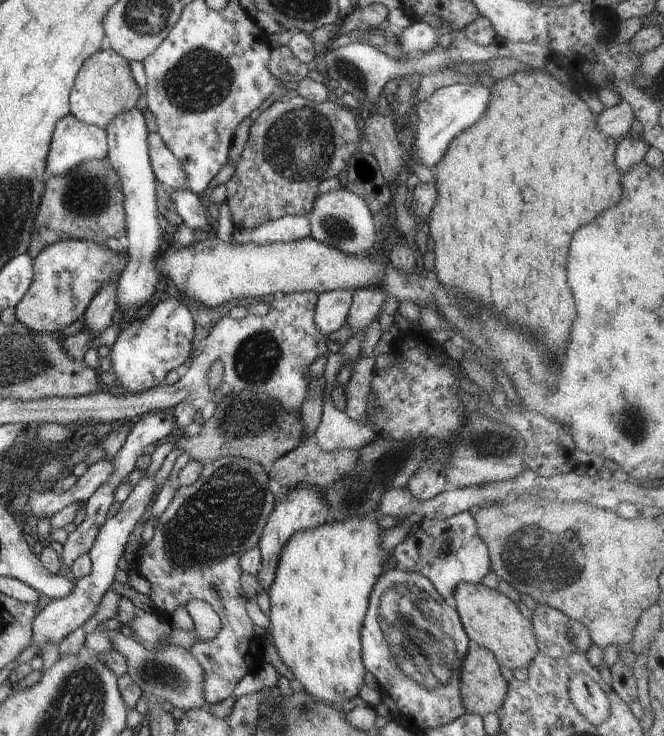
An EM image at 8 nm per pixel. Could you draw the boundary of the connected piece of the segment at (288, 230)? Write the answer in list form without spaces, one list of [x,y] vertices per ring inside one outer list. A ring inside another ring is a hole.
[[[306,214],[285,215],[266,222],[254,229],[234,227],[233,243],[271,244],[288,243],[311,235],[309,218]]]

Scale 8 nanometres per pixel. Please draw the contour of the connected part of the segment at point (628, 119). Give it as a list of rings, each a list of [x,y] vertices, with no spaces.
[[[621,100],[618,103],[614,103],[612,107],[606,107],[606,109],[597,116],[598,130],[606,136],[612,136],[612,138],[619,140],[625,135],[636,120],[634,116],[634,110],[628,102]]]

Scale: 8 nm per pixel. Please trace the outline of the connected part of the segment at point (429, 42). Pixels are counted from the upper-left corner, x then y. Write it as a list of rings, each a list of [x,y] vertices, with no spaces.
[[[414,20],[408,28],[402,30],[402,34],[398,36],[398,44],[400,44],[400,50],[405,53],[426,53],[438,47],[438,39],[446,32],[450,33],[450,30],[446,29],[444,25],[434,29],[426,22]]]

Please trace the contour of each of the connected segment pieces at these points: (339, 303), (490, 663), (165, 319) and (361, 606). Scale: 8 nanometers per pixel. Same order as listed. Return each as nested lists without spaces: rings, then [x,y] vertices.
[[[335,289],[319,294],[313,322],[324,337],[336,333],[347,322],[353,292],[352,289]]]
[[[485,647],[472,648],[466,654],[461,669],[460,695],[466,714],[483,718],[490,713],[496,713],[508,694],[507,682],[502,668],[490,650]]]
[[[166,298],[158,302],[148,316],[138,319],[130,319],[130,322],[118,334],[118,339],[112,345],[112,353],[109,358],[112,361],[111,372],[116,376],[118,393],[142,393],[156,386],[164,384],[165,377],[172,370],[183,370],[188,358],[193,355],[193,340],[195,337],[196,313],[190,312],[190,308],[176,298]]]
[[[376,514],[372,515],[358,515],[355,518],[345,519],[338,523],[325,523],[323,526],[316,529],[301,531],[295,533],[287,543],[287,546],[282,552],[280,563],[278,564],[276,575],[273,584],[269,587],[270,598],[270,627],[268,635],[270,641],[278,651],[278,657],[284,662],[284,665],[292,672],[292,675],[300,682],[300,685],[305,689],[305,692],[310,693],[316,701],[323,701],[332,704],[337,704],[339,707],[350,699],[358,699],[359,692],[364,683],[366,670],[363,664],[361,654],[361,631],[364,625],[364,620],[368,611],[368,604],[370,603],[370,594],[373,587],[376,585],[378,578],[384,574],[386,570],[385,563],[390,554],[384,553],[383,548],[379,544],[379,535],[382,530],[378,528],[376,521]]]

